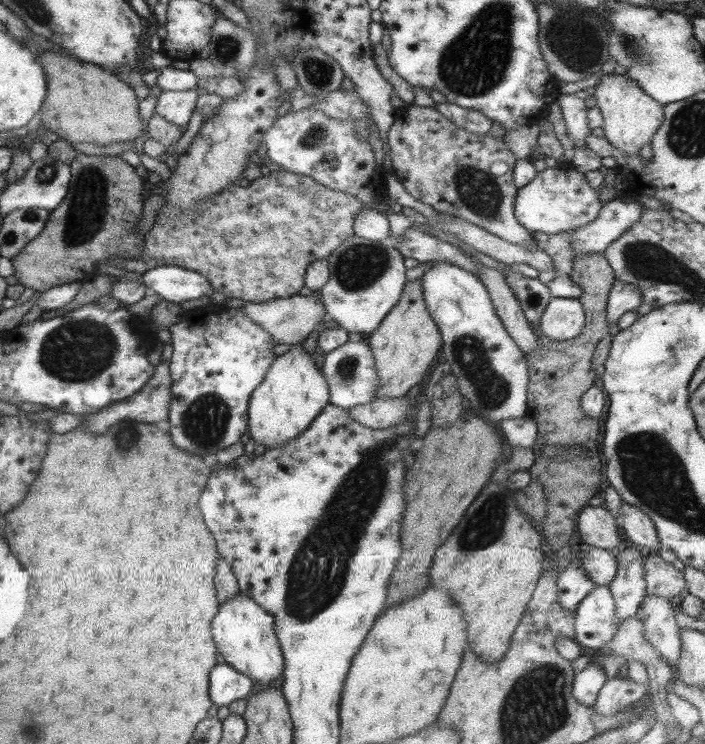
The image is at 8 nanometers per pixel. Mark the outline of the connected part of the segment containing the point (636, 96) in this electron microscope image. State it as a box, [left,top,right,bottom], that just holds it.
[593,74,664,157]

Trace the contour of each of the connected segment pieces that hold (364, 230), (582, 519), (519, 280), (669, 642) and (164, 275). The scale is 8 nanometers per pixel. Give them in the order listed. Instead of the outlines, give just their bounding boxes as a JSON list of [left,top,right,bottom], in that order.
[[353,206,390,240],[577,504,625,554],[501,263,552,331],[636,596,681,668],[140,265,212,305]]

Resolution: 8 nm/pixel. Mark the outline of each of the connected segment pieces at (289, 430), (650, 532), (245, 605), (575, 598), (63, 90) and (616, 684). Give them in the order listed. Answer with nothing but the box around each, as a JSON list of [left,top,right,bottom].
[[247,345,328,448],[617,501,660,554],[210,593,284,691],[556,560,595,612],[37,51,143,147],[591,674,646,716]]

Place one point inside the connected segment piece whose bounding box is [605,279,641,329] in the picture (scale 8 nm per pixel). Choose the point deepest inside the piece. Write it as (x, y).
(622, 297)

